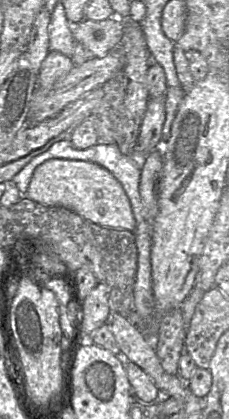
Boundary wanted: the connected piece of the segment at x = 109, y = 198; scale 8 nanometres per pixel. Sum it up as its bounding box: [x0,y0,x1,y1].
[25,159,135,232]

